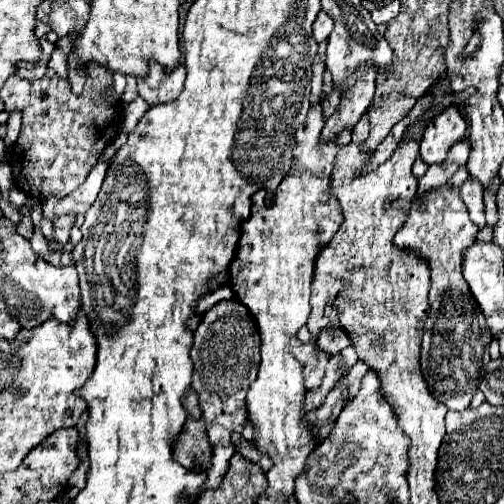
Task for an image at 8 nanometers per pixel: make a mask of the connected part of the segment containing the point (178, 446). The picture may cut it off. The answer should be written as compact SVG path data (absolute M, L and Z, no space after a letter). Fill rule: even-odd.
M186 420L182 432L172 440L174 460L182 466L194 466L198 460L202 466L210 464L212 446L206 440L206 424L202 420Z

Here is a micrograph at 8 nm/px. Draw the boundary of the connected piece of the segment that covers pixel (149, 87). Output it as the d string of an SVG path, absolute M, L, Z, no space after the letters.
M150 64L148 76L138 80L138 92L150 106L172 102L184 88L184 76L184 64L178 64L172 72L166 72L166 68L160 68L160 64Z

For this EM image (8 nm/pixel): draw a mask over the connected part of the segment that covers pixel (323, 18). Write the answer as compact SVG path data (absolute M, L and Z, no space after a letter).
M320 12L316 22L314 22L314 38L316 38L316 42L324 42L330 36L332 28L334 28L334 20L326 12Z

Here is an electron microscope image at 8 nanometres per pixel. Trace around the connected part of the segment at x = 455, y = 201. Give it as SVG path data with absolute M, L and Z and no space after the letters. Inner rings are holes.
M462 166L442 188L414 200L408 220L394 236L396 248L420 254L430 268L430 322L424 326L420 364L430 394L448 410L466 410L470 406L490 362L488 346L494 338L478 302L462 278L462 250L474 244L478 232L478 226L468 218L466 206L460 200L460 186L468 176L470 174Z

